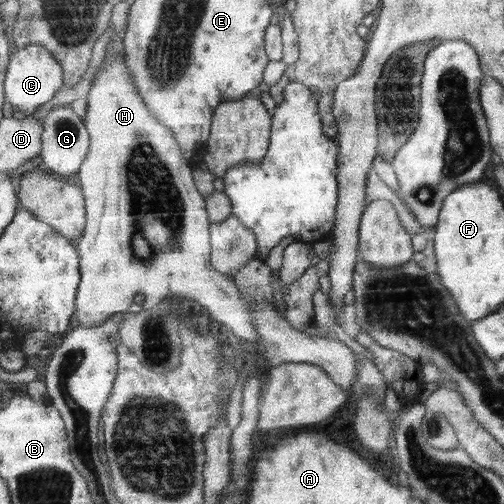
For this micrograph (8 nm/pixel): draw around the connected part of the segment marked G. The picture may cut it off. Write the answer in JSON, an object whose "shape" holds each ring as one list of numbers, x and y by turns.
{"shape":[[69,104,56,106,46,115,42,134,44,148,40,157,52,174,64,179,70,179,73,175,77,175,89,155,90,143,90,132,86,123,71,110]]}

